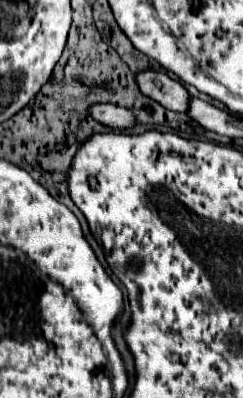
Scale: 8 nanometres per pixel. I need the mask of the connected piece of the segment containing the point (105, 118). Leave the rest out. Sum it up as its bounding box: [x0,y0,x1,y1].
[89,104,135,128]

